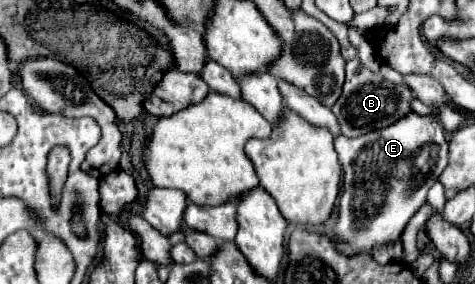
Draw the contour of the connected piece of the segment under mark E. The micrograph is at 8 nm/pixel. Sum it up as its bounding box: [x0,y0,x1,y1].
[333,112,449,252]

